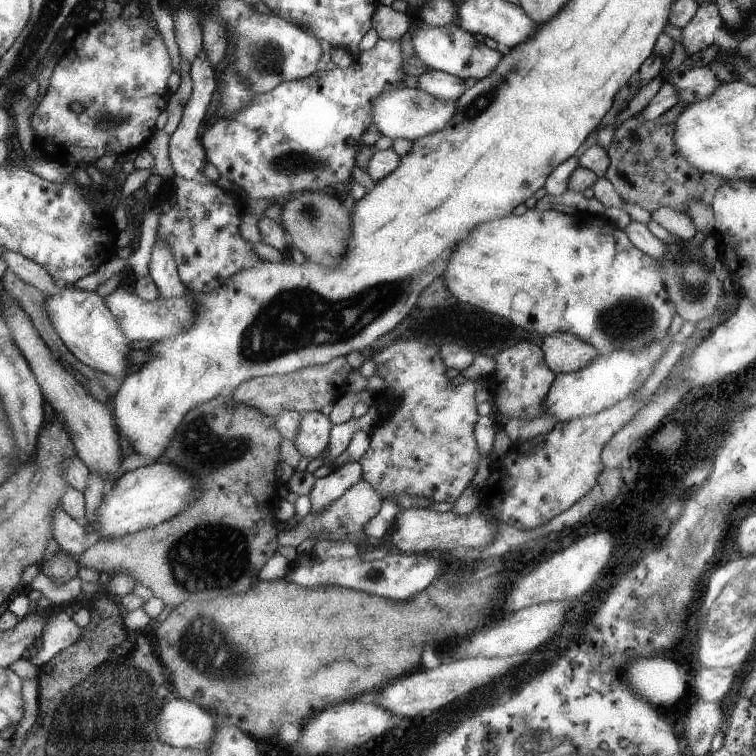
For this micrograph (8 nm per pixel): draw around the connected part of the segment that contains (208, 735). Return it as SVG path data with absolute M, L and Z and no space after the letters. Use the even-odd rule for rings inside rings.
M184 698L170 700L158 720L162 742L178 747L206 747L213 741L216 728L220 726L209 711Z

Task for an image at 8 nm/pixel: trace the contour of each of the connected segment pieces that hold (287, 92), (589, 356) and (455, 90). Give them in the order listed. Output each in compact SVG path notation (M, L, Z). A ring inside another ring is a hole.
M380 37L372 49L364 51L363 61L354 60L348 68L318 71L303 79L283 82L271 91L256 94L245 109L205 126L202 142L206 154L221 176L226 176L236 189L245 190L253 199L277 199L302 191L328 191L330 184L346 182L352 176L356 154L363 144L360 136L373 122L373 100L379 94L402 89L400 82L406 75L401 40Z
M561 331L544 335L541 349L545 351L545 362L556 375L579 371L599 355L589 343Z
M428 71L418 78L416 89L423 90L436 98L449 101L458 100L466 90L464 79L444 71Z

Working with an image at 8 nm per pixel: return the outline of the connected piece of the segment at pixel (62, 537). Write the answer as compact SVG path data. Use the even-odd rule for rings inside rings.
M63 505L54 511L55 536L62 550L80 557L94 546L96 536L84 523L73 517Z

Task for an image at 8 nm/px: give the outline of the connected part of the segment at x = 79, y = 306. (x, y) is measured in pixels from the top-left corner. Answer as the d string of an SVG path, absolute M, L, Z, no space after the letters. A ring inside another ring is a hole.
M62 286L62 290L53 297L48 295L47 307L50 311L52 320L56 324L58 332L64 339L64 342L70 347L70 350L78 356L82 362L85 362L88 366L95 368L97 371L106 373L107 375L122 378L126 378L124 372L128 368L128 344L130 339L125 335L121 326L118 324L117 318L113 315L113 311L104 306L104 300L98 296L98 292L95 291L83 291L76 289L74 286Z

